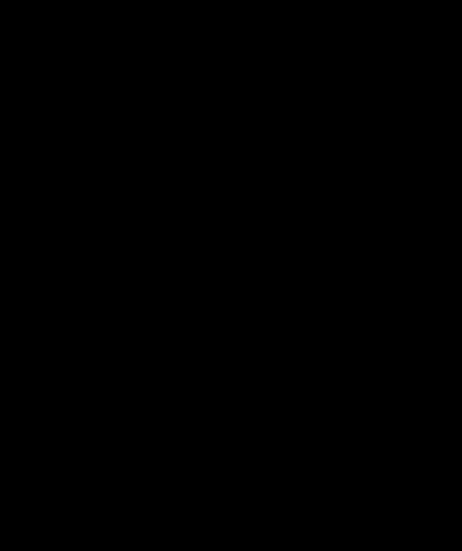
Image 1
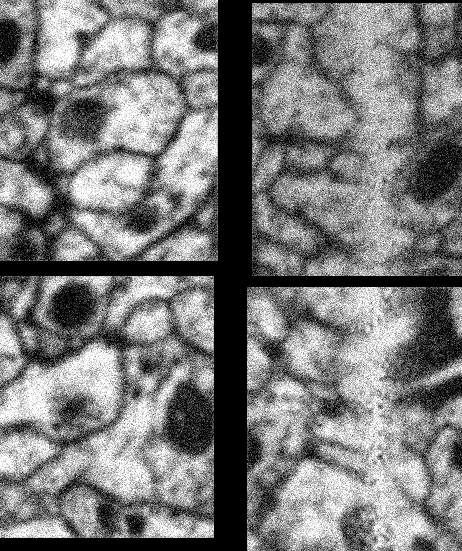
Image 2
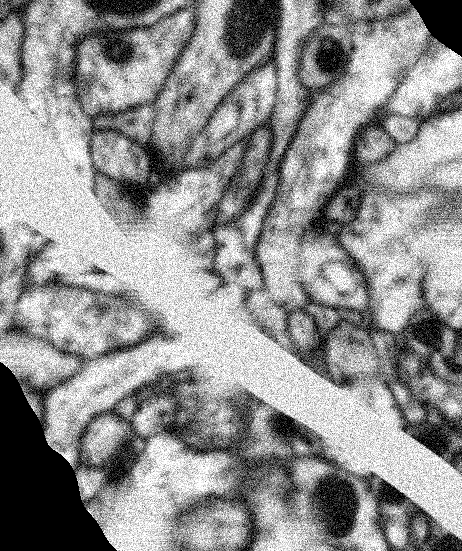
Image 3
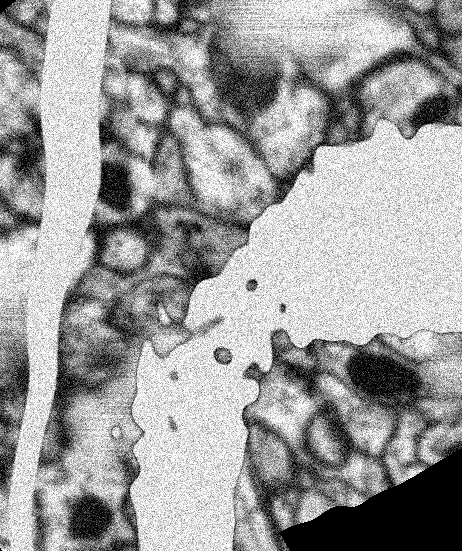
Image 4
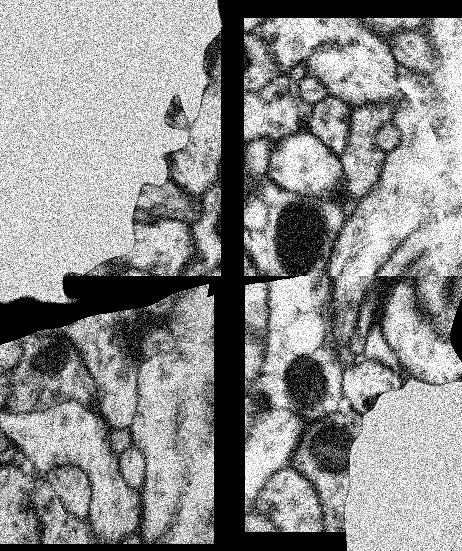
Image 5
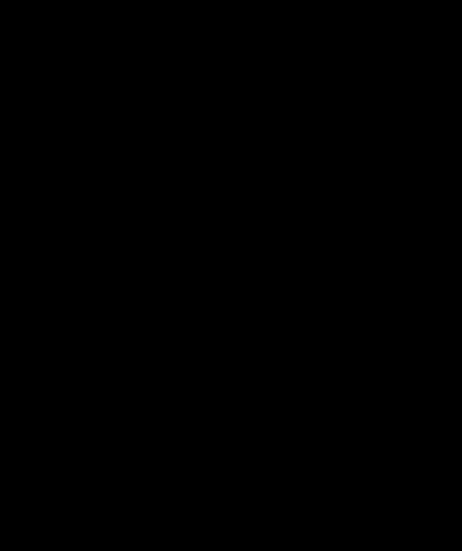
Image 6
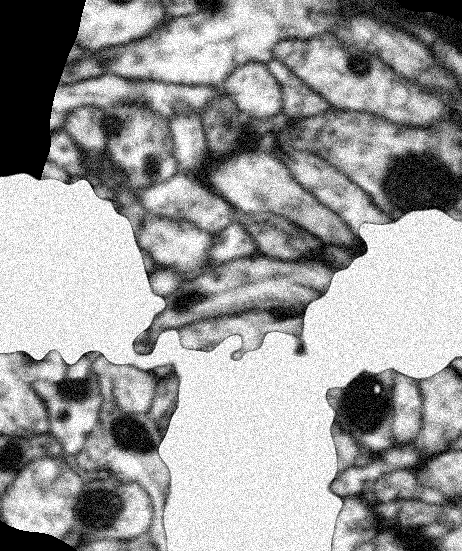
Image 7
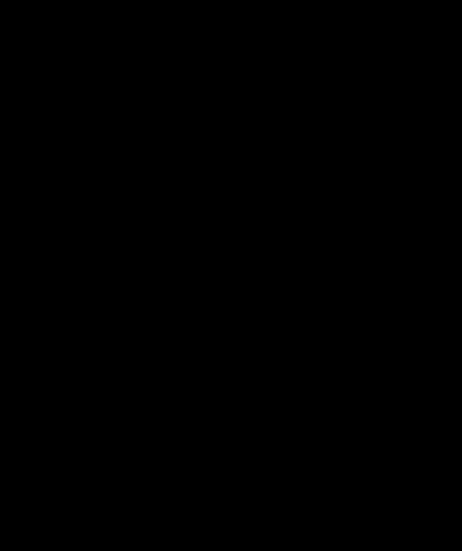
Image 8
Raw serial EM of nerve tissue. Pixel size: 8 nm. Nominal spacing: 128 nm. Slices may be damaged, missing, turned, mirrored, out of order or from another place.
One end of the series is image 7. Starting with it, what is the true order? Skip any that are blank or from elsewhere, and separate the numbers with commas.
7, 3, 5, 2, 4

